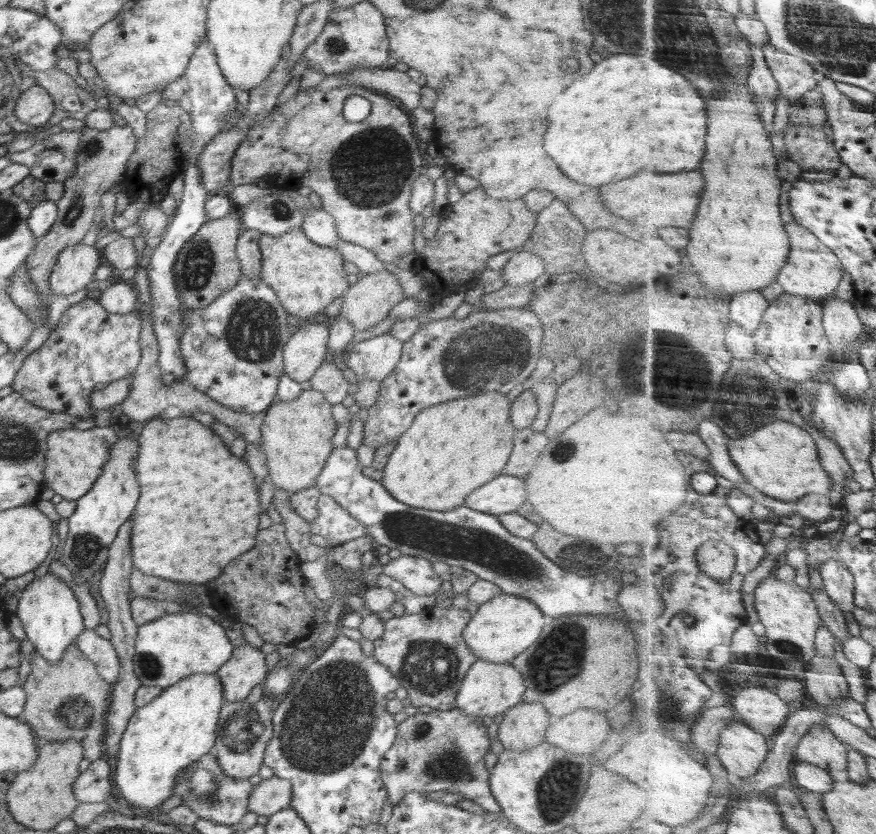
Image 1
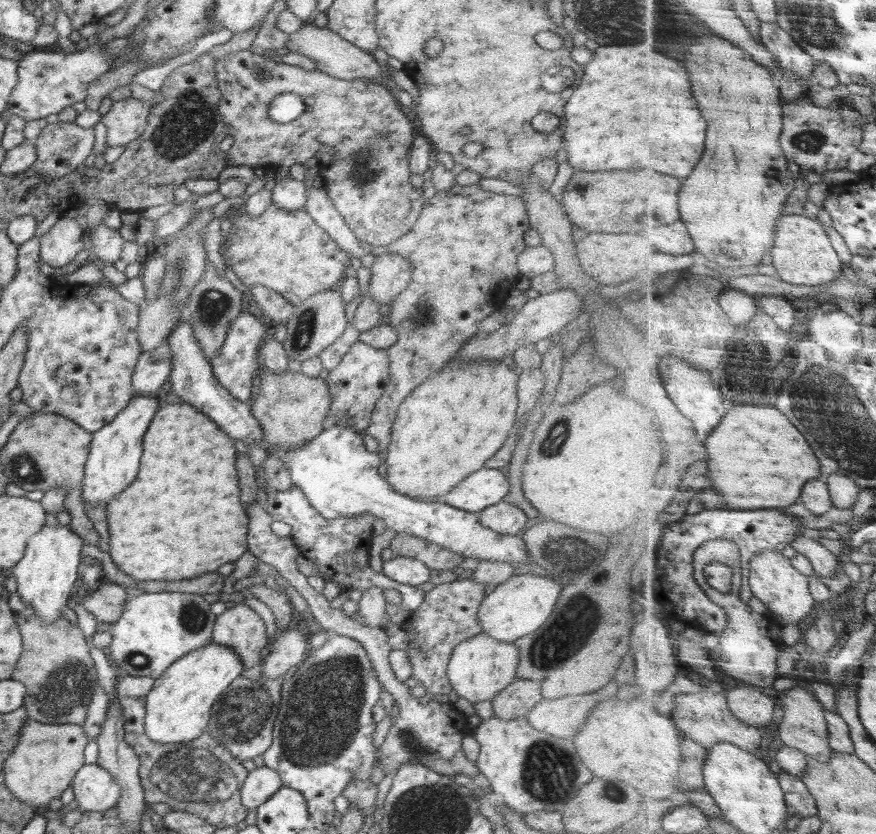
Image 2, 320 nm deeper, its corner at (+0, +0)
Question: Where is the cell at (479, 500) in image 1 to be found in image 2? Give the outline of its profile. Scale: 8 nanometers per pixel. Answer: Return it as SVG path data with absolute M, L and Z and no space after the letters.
M482 467L458 482L442 501L454 508L479 513L508 494L508 478L499 470Z

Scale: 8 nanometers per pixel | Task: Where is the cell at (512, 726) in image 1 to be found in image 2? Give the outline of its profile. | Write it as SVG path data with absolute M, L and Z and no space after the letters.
M514 679L491 700L495 716L502 720L526 717L542 700L540 684L528 679Z

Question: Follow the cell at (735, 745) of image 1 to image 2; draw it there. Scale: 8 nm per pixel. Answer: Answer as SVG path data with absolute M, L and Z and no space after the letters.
M707 687L703 691L681 694L676 697L676 702L676 708L670 716L674 720L678 720L677 727L682 728L686 736L700 742L705 748L714 750L716 744L730 742L730 744L736 744L745 749L746 752L755 754L756 750L762 746L760 727L748 724L745 720L738 718L730 708L729 699L725 692L716 694Z

